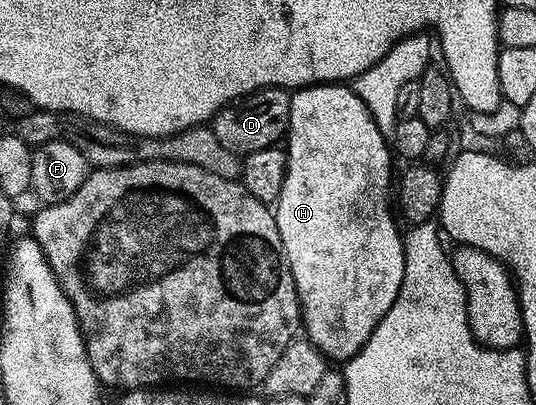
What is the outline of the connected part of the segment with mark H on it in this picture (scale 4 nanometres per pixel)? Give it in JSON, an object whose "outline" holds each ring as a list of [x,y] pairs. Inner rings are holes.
{"outline":[[[332,82],[329,84],[309,84],[305,88],[296,88],[291,92],[291,109],[289,110],[289,122],[287,123],[287,134],[285,137],[285,151],[287,153],[287,169],[285,178],[281,182],[279,198],[273,205],[277,230],[283,247],[283,258],[291,267],[291,277],[295,283],[295,289],[299,295],[299,306],[301,309],[301,328],[306,339],[311,345],[326,356],[328,361],[346,362],[356,356],[365,346],[365,342],[373,334],[373,330],[381,322],[383,315],[393,306],[397,294],[403,285],[405,274],[405,254],[403,252],[403,236],[395,225],[395,216],[391,213],[391,200],[387,195],[391,192],[391,160],[393,152],[389,147],[388,137],[373,122],[373,114],[357,98],[354,87],[343,82]]]}

